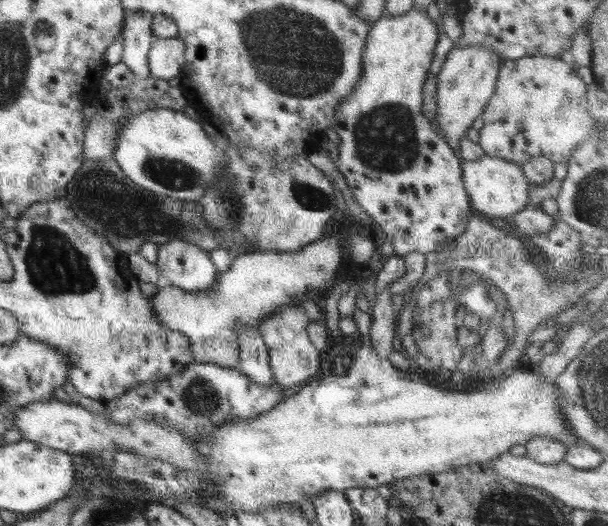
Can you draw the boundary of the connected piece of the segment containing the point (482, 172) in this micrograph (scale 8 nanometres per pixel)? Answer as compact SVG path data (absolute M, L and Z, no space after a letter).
M484 154L484 157L474 161L462 160L461 168L462 183L470 198L473 212L490 218L507 218L528 206L528 189L531 184L523 174L521 166L513 161Z

